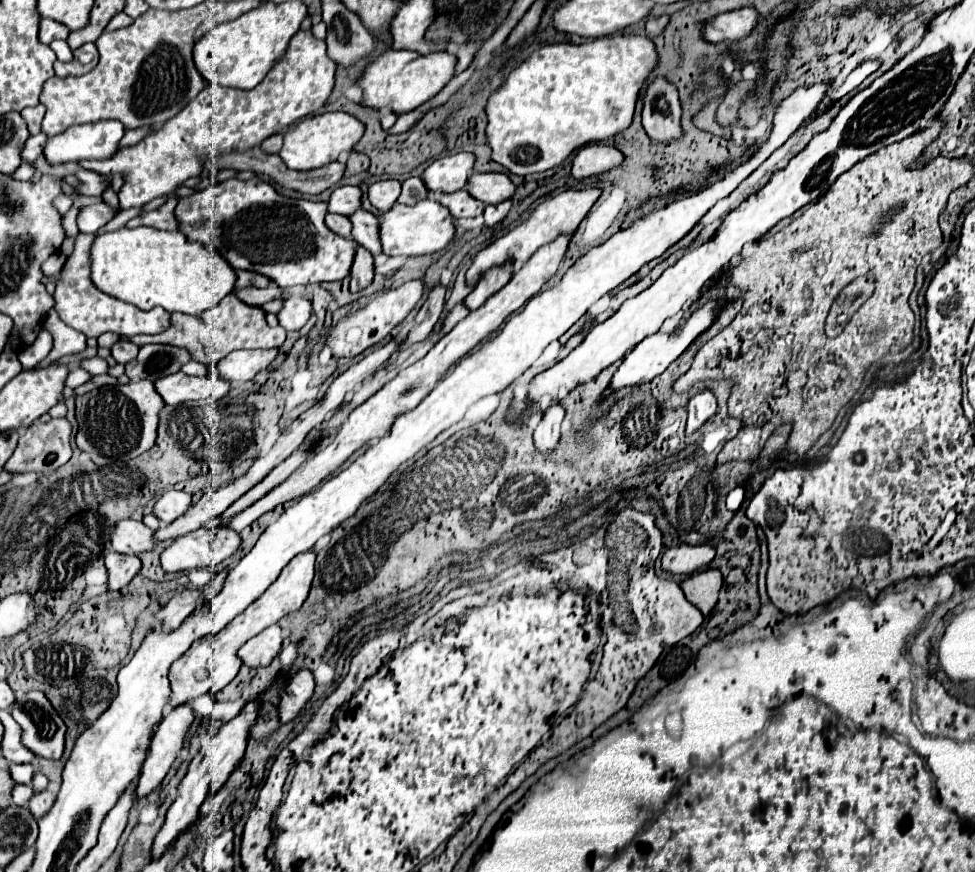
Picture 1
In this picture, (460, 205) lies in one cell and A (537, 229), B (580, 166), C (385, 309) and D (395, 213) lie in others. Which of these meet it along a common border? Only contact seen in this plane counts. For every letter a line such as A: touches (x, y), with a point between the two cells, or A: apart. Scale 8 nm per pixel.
A: apart
B: apart
C: apart
D: touches (443, 207)

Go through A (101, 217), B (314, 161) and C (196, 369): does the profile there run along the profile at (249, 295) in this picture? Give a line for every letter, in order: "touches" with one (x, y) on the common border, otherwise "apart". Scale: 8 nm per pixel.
A: apart
B: apart
C: apart

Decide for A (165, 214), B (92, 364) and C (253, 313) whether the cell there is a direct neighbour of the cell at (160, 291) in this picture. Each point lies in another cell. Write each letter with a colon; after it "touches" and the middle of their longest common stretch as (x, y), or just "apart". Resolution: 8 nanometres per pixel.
A: touches (151, 227)
B: apart
C: touches (203, 312)

